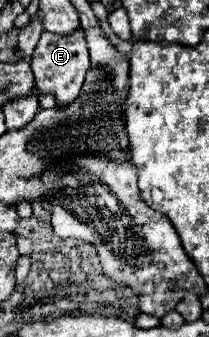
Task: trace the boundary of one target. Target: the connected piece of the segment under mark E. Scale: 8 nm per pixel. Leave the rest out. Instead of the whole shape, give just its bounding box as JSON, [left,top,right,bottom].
[32,28,90,106]

